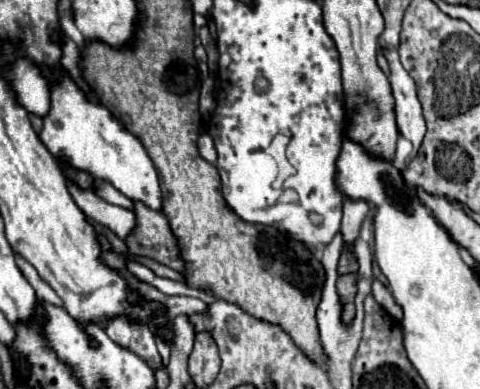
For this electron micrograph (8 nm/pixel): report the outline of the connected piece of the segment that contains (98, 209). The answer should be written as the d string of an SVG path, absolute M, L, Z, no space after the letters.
M68 183L72 197L76 199L78 207L90 217L94 219L98 225L110 229L112 233L116 233L122 241L136 229L136 215L128 209L116 207L106 203L102 197L94 195L92 191L82 191L78 187L74 187L72 183Z

